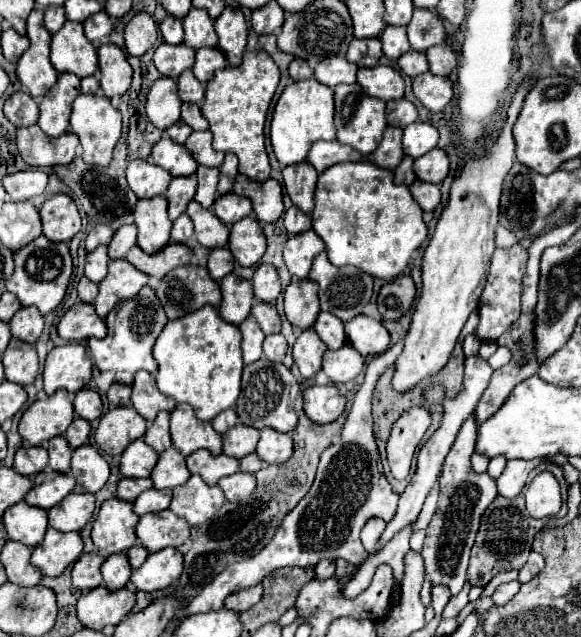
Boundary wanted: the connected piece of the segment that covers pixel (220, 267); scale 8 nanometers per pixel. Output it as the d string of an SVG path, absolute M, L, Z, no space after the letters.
M228 247L212 249L212 253L208 257L208 271L210 271L212 279L214 281L220 281L224 275L232 273L232 269L234 269L232 251L228 251Z

